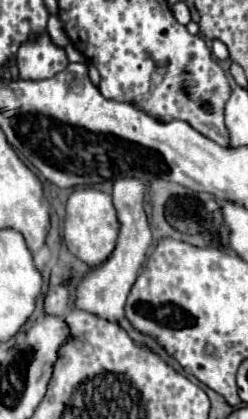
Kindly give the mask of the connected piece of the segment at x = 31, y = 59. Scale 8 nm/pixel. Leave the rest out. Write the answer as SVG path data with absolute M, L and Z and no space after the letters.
M41 35L37 39L29 39L21 45L17 55L19 77L25 81L49 79L67 67L65 49L51 43L49 35Z

